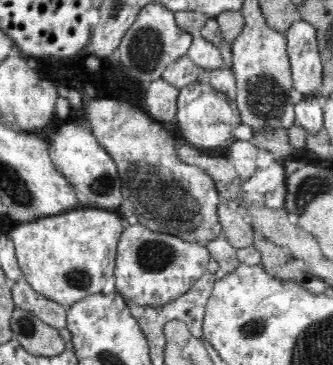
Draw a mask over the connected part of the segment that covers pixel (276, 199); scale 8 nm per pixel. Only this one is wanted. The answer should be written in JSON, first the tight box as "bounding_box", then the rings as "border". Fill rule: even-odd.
{"bounding_box":[241,162,285,208],"border":[[[274,162],[270,167],[257,169],[250,179],[242,183],[241,189],[250,200],[269,208],[285,205],[285,169],[282,162]]]}

